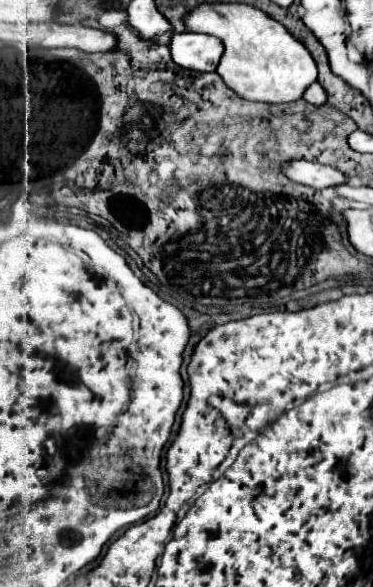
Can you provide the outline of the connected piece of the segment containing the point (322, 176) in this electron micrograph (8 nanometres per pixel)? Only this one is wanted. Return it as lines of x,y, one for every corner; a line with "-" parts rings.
290,161
286,163
284,171
290,171
290,179
298,181
302,185
314,187
314,189
326,189
326,187
338,187
348,183
348,175
330,167
330,165
320,165
320,163
310,163
310,161

